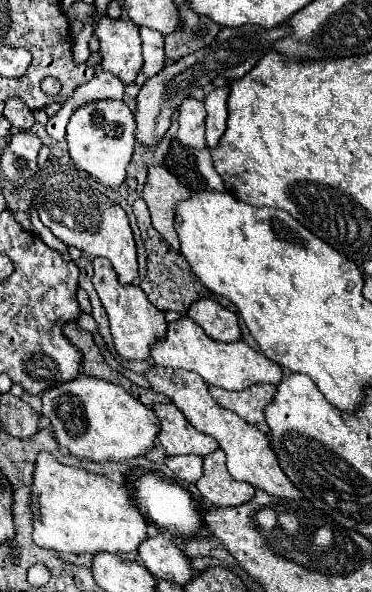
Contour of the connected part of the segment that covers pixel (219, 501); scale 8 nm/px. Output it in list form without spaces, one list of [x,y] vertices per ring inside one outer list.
[[[222,449],[204,457],[204,475],[196,483],[200,493],[216,507],[236,507],[250,501],[256,489],[248,483],[236,481],[226,469],[226,455]]]

